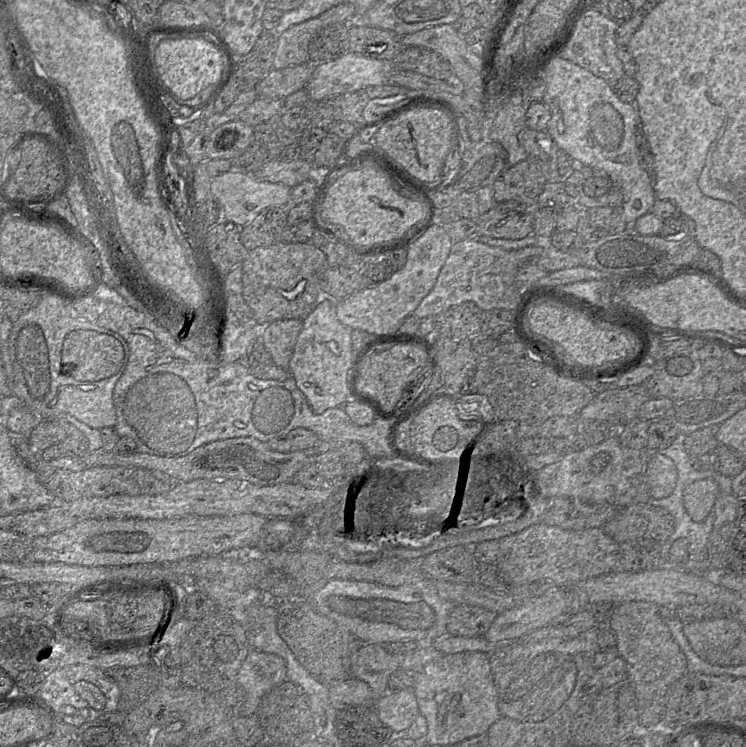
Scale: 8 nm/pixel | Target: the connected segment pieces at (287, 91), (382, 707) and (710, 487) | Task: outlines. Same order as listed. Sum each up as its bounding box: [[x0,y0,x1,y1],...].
[[254,63,314,99],[377,688,420,731],[683,478,720,522]]

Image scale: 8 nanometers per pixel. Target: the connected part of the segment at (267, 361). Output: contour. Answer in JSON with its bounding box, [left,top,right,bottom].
[237,335,290,381]

